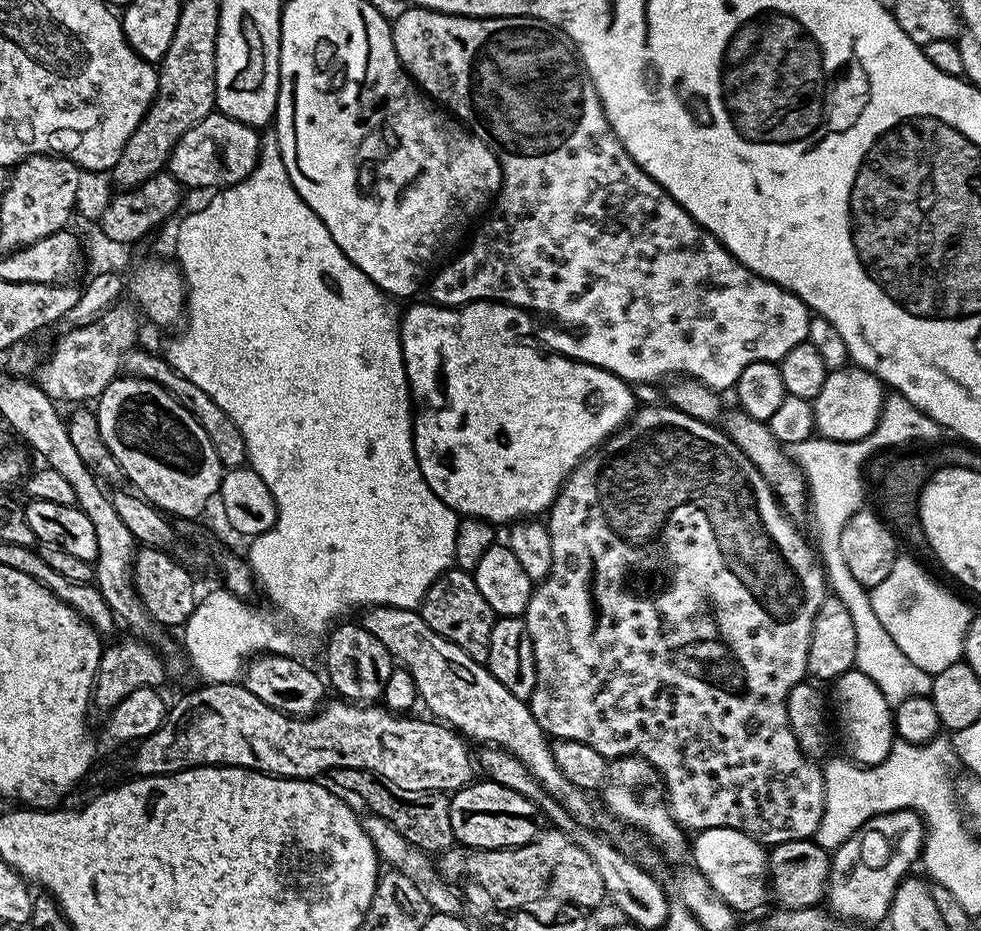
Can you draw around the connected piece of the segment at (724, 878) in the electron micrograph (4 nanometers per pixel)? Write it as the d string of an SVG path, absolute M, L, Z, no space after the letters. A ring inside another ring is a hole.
M702 828L690 840L690 856L695 871L701 872L710 882L712 891L729 904L733 912L743 914L760 908L770 900L770 881L768 879L769 849L759 840L742 830L729 828Z

